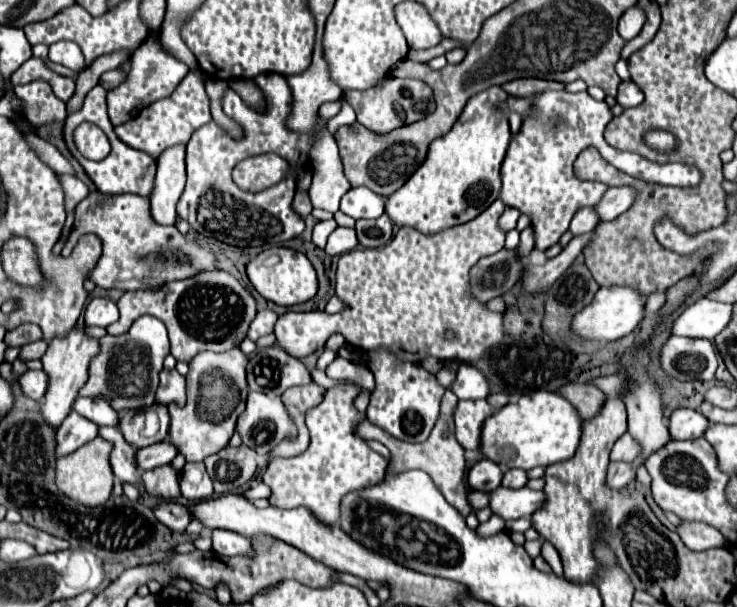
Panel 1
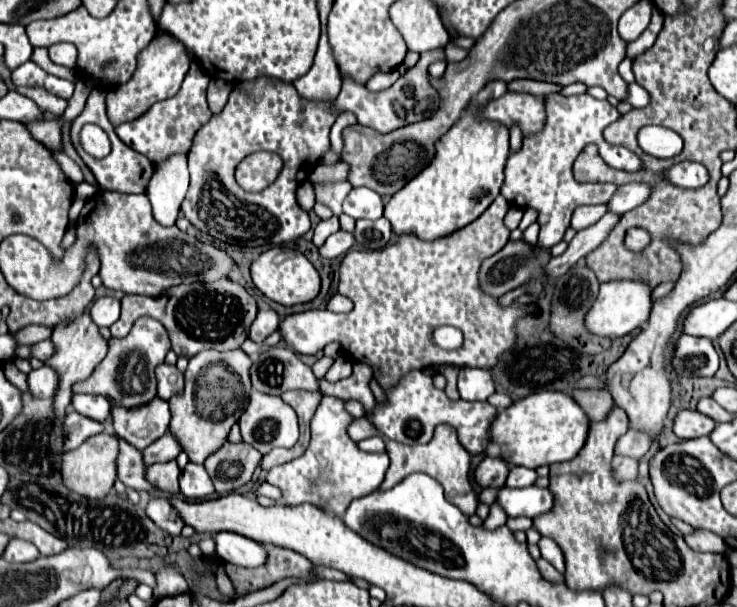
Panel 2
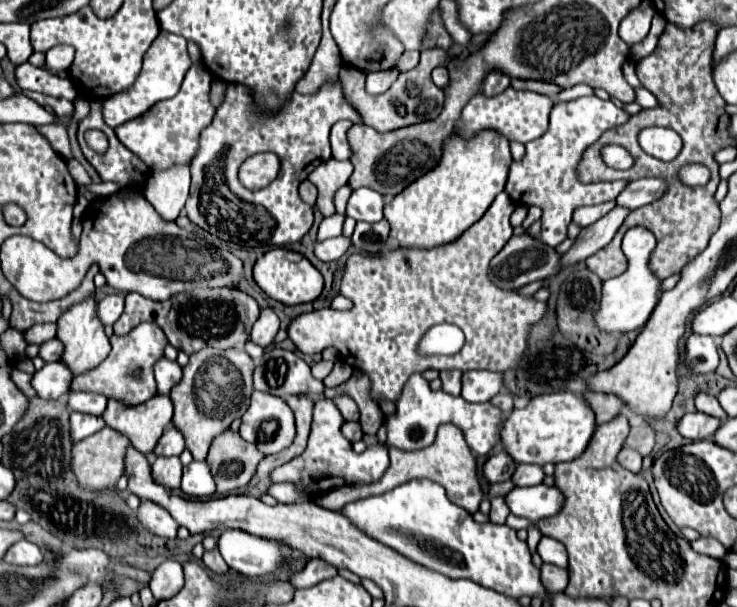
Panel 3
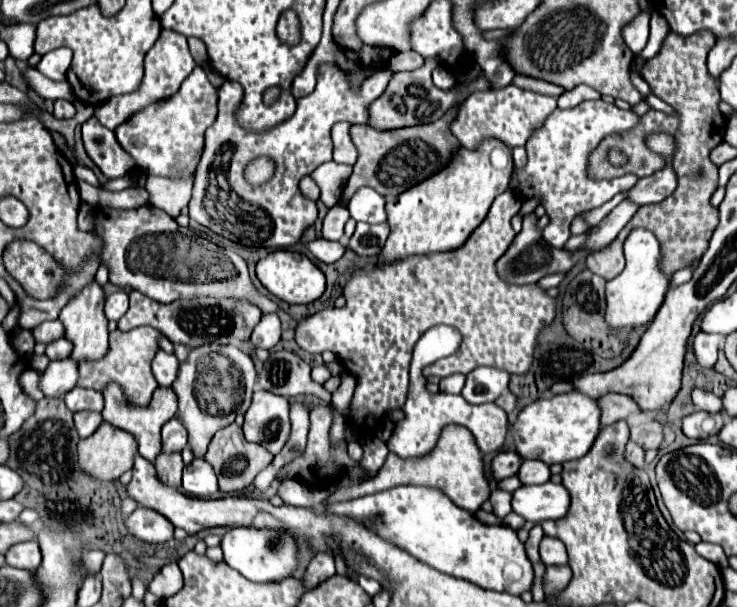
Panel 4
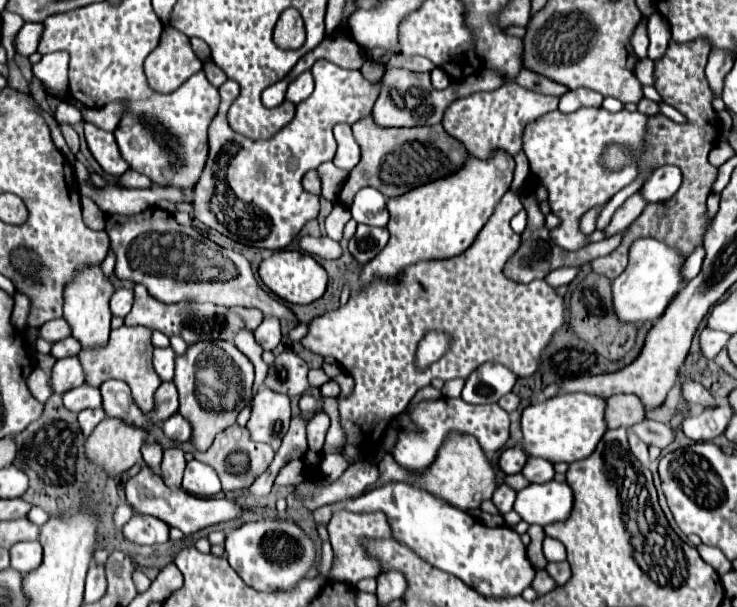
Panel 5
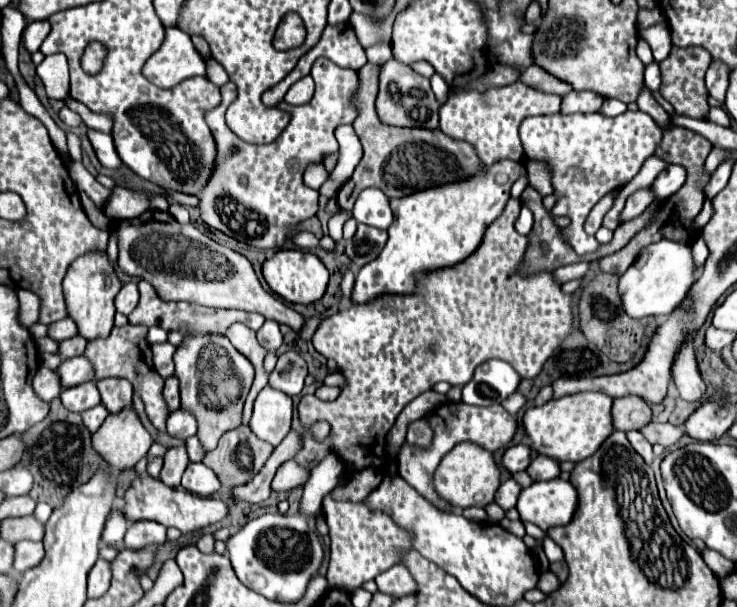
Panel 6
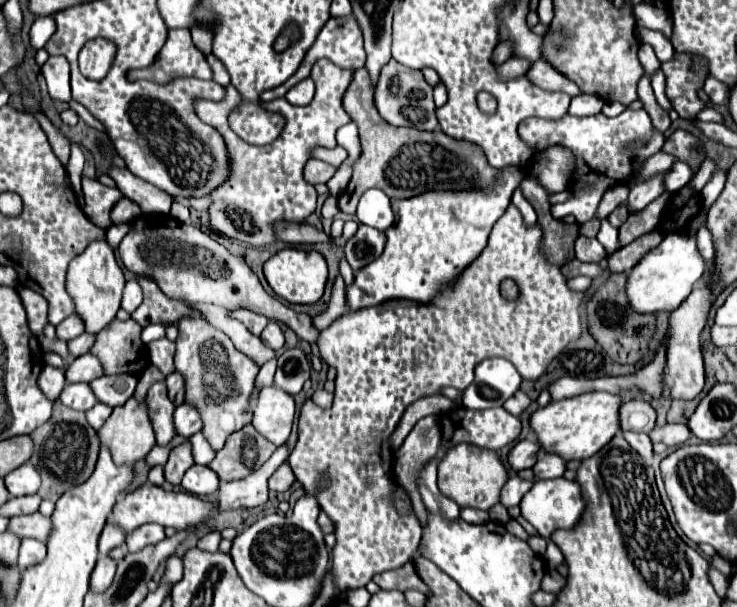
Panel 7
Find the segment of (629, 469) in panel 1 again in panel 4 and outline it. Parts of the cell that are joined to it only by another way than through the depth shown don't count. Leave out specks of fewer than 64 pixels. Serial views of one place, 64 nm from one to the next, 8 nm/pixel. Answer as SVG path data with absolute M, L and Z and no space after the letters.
M628 442L628 446L626 446L626 458L628 458L628 462L630 464L634 464L634 466L644 466L646 462L644 462L644 448L640 448L636 442Z

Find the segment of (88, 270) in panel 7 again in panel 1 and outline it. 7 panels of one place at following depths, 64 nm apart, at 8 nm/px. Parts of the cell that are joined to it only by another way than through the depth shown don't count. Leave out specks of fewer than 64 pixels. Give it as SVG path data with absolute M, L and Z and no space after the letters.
M76 324L66 336L50 340L48 352L42 356L44 372L48 372L48 396L42 402L42 416L48 424L58 428L58 424L68 416L72 404L78 396L78 390L88 380L90 362L100 354L100 340L86 334L86 324Z

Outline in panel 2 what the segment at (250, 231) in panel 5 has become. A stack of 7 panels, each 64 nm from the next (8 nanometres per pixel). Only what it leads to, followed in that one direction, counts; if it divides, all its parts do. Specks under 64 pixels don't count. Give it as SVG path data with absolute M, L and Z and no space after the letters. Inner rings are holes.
M390 70L390 72L378 72L374 74L368 82L366 82L366 88L372 90L372 92L380 92L384 88L390 88L396 80L398 80L400 72L398 70ZM260 78L254 82L242 82L232 88L230 98L224 110L210 118L208 124L196 132L194 144L188 152L188 170L190 170L190 190L182 204L184 216L202 232L214 236L216 240L224 240L236 246L280 246L284 242L298 240L310 230L310 216L296 200L296 188L310 176L312 166L320 164L320 158L330 150L328 132L338 118L338 110L334 110L334 100L314 102L304 100L292 84L276 82L272 78ZM268 150L276 152L284 160L284 168L274 184L270 184L262 192L246 192L234 180L234 170L248 154Z

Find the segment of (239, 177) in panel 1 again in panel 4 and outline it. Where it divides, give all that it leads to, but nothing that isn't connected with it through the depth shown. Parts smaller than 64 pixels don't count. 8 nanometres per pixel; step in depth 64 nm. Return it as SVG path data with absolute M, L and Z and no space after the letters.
M260 158L256 162L250 162L246 168L246 180L250 180L250 184L264 184L266 180L270 180L274 172L274 164L268 158Z

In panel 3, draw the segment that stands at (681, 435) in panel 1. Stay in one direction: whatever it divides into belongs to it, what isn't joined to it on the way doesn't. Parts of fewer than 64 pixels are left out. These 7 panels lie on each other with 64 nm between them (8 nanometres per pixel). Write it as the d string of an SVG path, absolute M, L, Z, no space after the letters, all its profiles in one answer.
M692 412L682 416L682 420L678 422L678 432L688 440L704 440L714 436L718 426L720 426L718 418L712 418L702 412Z

